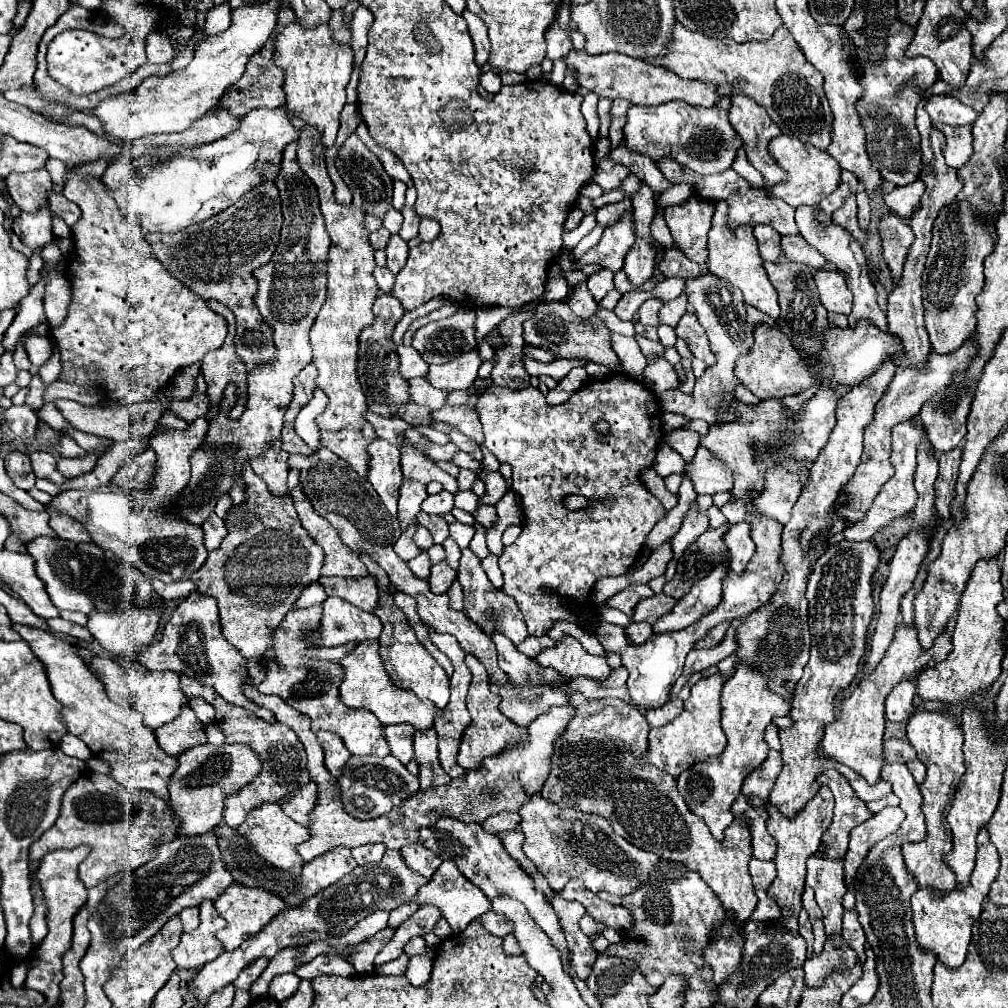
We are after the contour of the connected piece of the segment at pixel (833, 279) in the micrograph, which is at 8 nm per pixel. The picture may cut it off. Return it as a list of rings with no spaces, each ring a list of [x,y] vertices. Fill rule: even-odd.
[[[816,271],[814,273],[816,287],[820,291],[822,305],[832,313],[848,315],[852,309],[852,295],[846,285],[846,279],[840,271]]]

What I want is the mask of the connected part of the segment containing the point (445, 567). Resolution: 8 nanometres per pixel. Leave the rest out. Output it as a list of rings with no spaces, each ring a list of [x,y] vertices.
[[[444,559],[436,565],[432,565],[432,569],[430,569],[430,577],[428,577],[430,591],[432,593],[446,593],[448,587],[454,583],[454,579],[456,579],[456,571]]]

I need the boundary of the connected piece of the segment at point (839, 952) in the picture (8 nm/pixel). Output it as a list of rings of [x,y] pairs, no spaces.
[[[826,939],[822,953],[812,955],[810,959],[806,959],[804,963],[804,973],[806,973],[806,983],[810,987],[818,987],[822,983],[822,979],[830,973],[830,971],[838,971],[838,969],[848,969],[852,965],[856,965],[858,957],[856,951],[842,939],[840,947],[834,947],[834,939]]]

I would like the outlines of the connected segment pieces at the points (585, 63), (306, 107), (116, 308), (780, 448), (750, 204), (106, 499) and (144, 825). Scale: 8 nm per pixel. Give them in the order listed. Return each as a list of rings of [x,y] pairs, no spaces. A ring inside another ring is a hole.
[[[572,49],[570,55],[564,57],[568,69],[576,71],[576,83],[588,91],[594,91],[600,97],[622,97],[630,101],[632,105],[662,105],[668,101],[686,101],[690,105],[698,107],[712,107],[718,103],[720,95],[716,95],[716,87],[710,83],[700,83],[700,81],[686,81],[680,79],[676,73],[664,69],[664,67],[654,67],[644,63],[642,59],[634,59],[622,53],[602,53],[602,55],[590,55],[586,51]]]
[[[294,21],[278,35],[274,63],[286,71],[286,109],[322,133],[320,143],[324,149],[332,147],[336,143],[336,131],[340,125],[338,117],[346,105],[346,85],[352,73],[352,49],[336,43],[328,25],[308,31]]]
[[[66,167],[66,183],[64,183],[62,195],[80,207],[82,217],[72,227],[74,249],[76,249],[76,255],[68,263],[68,279],[70,279],[70,285],[72,285],[72,303],[70,303],[66,321],[60,327],[56,327],[56,329],[50,331],[50,335],[54,337],[56,347],[60,351],[60,357],[62,357],[62,373],[60,373],[60,379],[62,381],[68,381],[68,383],[78,383],[78,385],[98,385],[98,387],[102,387],[104,389],[104,403],[106,405],[132,405],[132,403],[140,403],[140,401],[150,401],[150,399],[154,399],[154,395],[156,395],[158,389],[164,389],[164,387],[170,385],[170,379],[182,367],[188,367],[188,365],[192,365],[196,361],[202,361],[202,357],[210,349],[218,349],[224,343],[226,329],[228,329],[226,319],[222,315],[214,313],[208,307],[206,299],[202,299],[198,293],[190,291],[182,281],[178,281],[172,275],[168,275],[168,271],[162,267],[162,263],[158,263],[158,259],[152,257],[152,247],[146,243],[140,227],[136,223],[130,223],[120,213],[120,209],[118,209],[112,193],[110,193],[110,189],[102,183],[100,177],[82,179],[82,175],[78,175],[78,167]]]
[[[822,385],[818,393],[806,401],[806,407],[802,411],[794,413],[788,407],[784,407],[782,401],[760,401],[756,405],[746,405],[740,401],[730,401],[728,409],[734,409],[734,421],[726,421],[728,411],[722,411],[720,423],[714,423],[708,427],[708,433],[700,437],[700,445],[706,447],[714,457],[724,461],[734,475],[734,487],[732,487],[732,501],[722,507],[722,513],[730,523],[744,521],[748,501],[758,497],[764,491],[766,485],[766,471],[772,469],[776,463],[790,465],[790,471],[806,469],[806,475],[810,473],[810,467],[822,447],[828,443],[830,431],[834,429],[836,417],[834,407],[836,401],[848,391],[848,387],[828,387]]]
[[[660,159],[660,169],[666,175],[666,179],[670,179],[670,183],[686,183],[692,189],[700,187],[700,197],[704,201],[710,203],[720,203],[724,201],[728,205],[728,227],[736,229],[740,225],[758,225],[758,223],[766,223],[770,227],[774,227],[780,235],[798,235],[798,227],[794,223],[794,209],[784,203],[782,199],[770,199],[766,197],[766,193],[762,189],[754,189],[748,185],[748,181],[744,177],[740,177],[734,169],[726,169],[722,173],[714,173],[714,175],[698,175],[696,171],[690,171],[688,167],[682,167],[676,159]]]
[[[200,417],[184,431],[170,429],[152,437],[152,449],[156,451],[158,459],[148,481],[148,491],[130,491],[112,483],[96,489],[62,491],[52,499],[50,505],[80,521],[98,547],[116,553],[122,561],[140,569],[142,573],[164,583],[186,581],[194,571],[198,571],[198,567],[202,567],[208,551],[204,547],[204,529],[178,517],[174,509],[178,495],[186,489],[190,479],[190,455],[194,449],[198,449],[198,445],[202,445],[206,431],[206,417]]]
[[[88,773],[66,789],[60,817],[30,847],[30,863],[40,861],[48,851],[88,845],[90,855],[78,867],[78,877],[86,889],[92,889],[114,873],[138,869],[154,857],[154,847],[158,843],[168,843],[174,837],[178,837],[178,819],[164,799],[150,791],[140,791],[134,803],[134,791],[124,789],[116,779]]]

